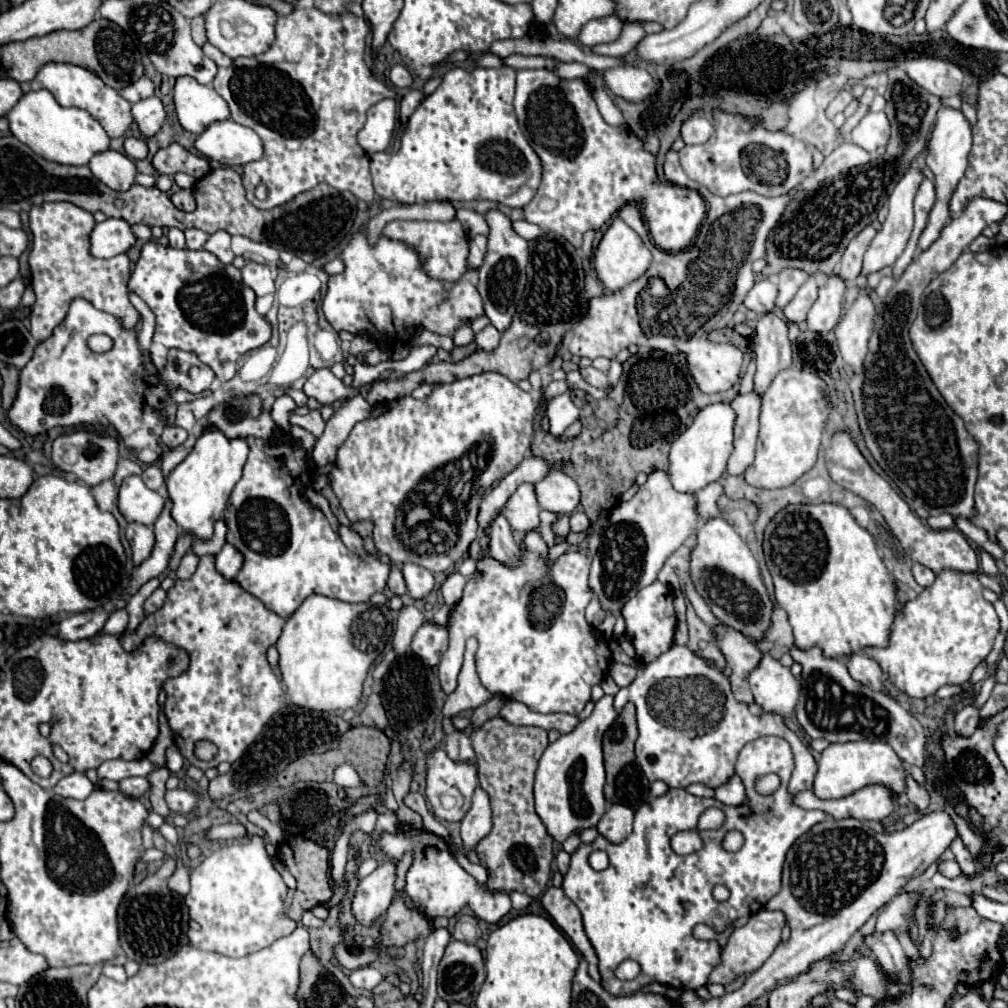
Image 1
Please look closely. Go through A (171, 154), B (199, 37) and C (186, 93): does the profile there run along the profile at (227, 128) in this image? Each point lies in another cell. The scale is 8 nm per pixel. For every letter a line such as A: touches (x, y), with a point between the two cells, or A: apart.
A: touches (203, 156)
B: apart
C: touches (213, 122)

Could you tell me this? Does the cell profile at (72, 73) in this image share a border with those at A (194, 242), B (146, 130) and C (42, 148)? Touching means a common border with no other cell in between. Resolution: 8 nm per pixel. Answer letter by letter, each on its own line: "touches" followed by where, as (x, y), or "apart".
A: apart
B: touches (131, 113)
C: touches (74, 106)

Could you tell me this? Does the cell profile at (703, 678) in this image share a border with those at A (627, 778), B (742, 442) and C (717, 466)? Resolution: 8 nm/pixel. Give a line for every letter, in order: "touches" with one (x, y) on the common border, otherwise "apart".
A: touches (636, 739)
B: apart
C: apart

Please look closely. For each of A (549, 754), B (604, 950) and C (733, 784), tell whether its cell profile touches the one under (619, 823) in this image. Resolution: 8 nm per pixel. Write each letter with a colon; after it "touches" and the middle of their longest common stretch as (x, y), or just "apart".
A: touches (602, 815)
B: touches (625, 838)
C: apart

